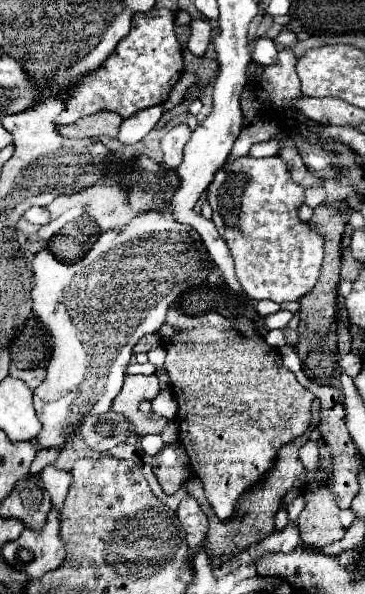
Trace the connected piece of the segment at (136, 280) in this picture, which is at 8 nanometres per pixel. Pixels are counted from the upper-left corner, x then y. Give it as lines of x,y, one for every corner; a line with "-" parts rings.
163,211
135,217
121,231
101,233
97,243
77,263
61,263
47,249
41,249
31,261
31,271
33,315
43,331
51,335
53,343
45,367
47,375
33,397
37,417
43,423
37,441
41,447
65,447
77,439
85,415
107,413
111,409
115,395
121,391
135,343
149,333
157,333
175,299
183,291
205,281
211,271
211,257
191,225
183,225
181,221
175,221
169,211

